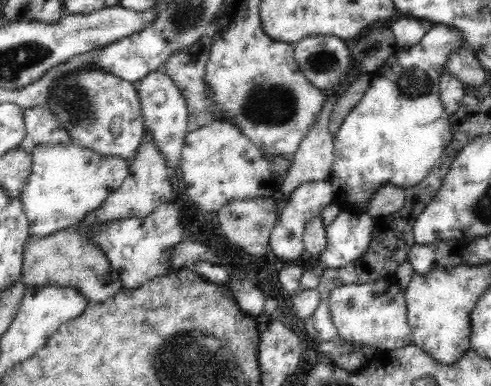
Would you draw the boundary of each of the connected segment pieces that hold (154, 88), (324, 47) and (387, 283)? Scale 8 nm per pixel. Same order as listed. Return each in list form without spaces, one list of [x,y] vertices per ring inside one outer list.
[[[162,69],[149,72],[140,80],[140,85],[136,87],[136,92],[139,95],[142,109],[144,135],[150,135],[154,145],[156,145],[156,149],[160,150],[162,155],[164,155],[164,161],[166,161],[166,167],[168,167],[168,175],[170,175],[182,158],[185,136],[189,133],[187,129],[188,106],[186,106],[186,99],[180,93],[180,89],[176,87],[172,77],[168,73],[164,73]]]
[[[312,35],[294,44],[294,60],[312,86],[325,93],[334,91],[352,68],[350,50],[344,39],[334,35]]]
[[[378,278],[369,283],[345,284],[329,293],[330,316],[344,341],[369,346],[372,351],[396,350],[412,343],[407,321],[406,292],[391,278]]]

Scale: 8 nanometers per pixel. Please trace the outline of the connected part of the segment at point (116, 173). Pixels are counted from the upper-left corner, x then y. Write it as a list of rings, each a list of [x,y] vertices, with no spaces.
[[[70,143],[36,145],[29,154],[32,159],[31,173],[19,196],[29,224],[29,235],[46,237],[72,227],[84,216],[96,210],[129,175],[130,160],[117,156],[102,156],[93,150]]]

